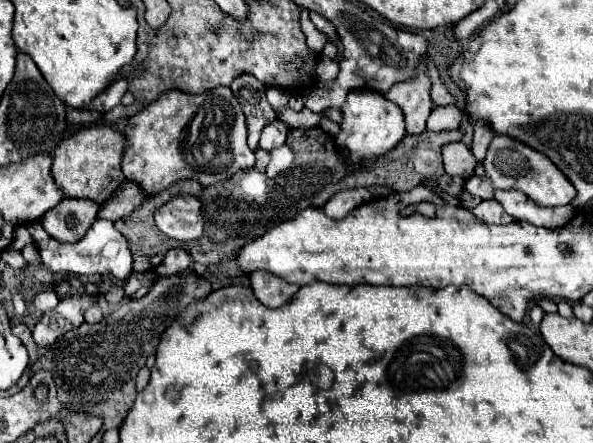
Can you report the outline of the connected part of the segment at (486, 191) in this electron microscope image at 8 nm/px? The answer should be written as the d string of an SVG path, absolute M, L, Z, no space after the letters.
M505 135L493 137L483 165L485 165L485 173L481 177L473 175L471 179L467 179L467 185L465 185L465 189L475 197L493 199L497 189L515 189L525 193L529 199L533 199L537 205L543 205L543 207L569 205L577 197L577 189L573 187L573 183L569 183L569 179L545 155Z

